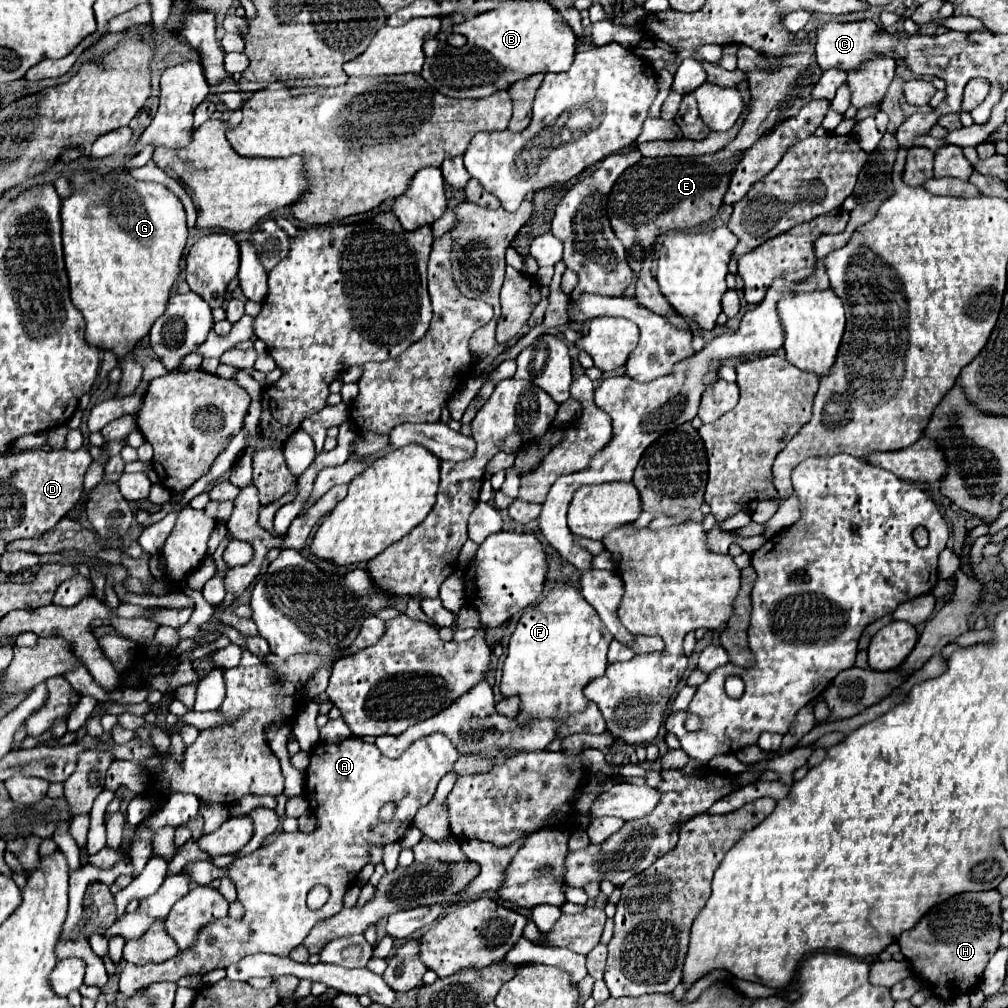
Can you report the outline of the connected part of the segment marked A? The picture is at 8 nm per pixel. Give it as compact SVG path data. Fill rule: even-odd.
M432 733L414 741L398 759L390 759L382 755L376 745L364 743L358 737L350 737L348 741L332 743L332 745L318 743L312 749L312 761L306 771L306 787L308 787L306 793L308 793L310 811L316 817L316 829L312 833L302 833L302 831L280 833L276 841L272 841L270 845L262 845L254 853L230 865L228 873L236 885L238 899L244 905L244 915L240 919L224 917L210 925L204 925L196 935L196 943L186 951L178 951L172 959L166 959L162 963L146 963L146 965L126 963L120 971L120 991L128 997L136 989L144 989L150 983L178 981L180 977L192 975L192 973L204 975L208 971L220 969L224 965L230 965L232 961L240 961L242 957L254 955L254 953L272 953L280 957L288 955L294 947L302 945L304 937L318 921L336 915L344 907L344 901L342 901L344 893L354 885L360 869L366 863L370 863L372 845L386 847L390 843L400 841L404 831L412 825L416 811L434 797L438 781L442 779L444 773L448 773L454 767L458 757L460 753L456 751L454 743L444 733ZM386 801L394 801L398 805L398 815L394 815L390 823L380 823L378 811ZM316 883L326 883L332 895L322 909L310 911L306 905L306 895Z

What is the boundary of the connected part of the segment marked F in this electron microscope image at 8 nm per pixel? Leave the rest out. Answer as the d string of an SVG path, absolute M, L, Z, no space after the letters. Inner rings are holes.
M556 583L546 599L536 603L528 613L522 613L508 643L500 681L504 697L520 695L520 723L526 725L530 719L544 717L564 719L558 739L572 733L604 733L606 725L602 713L596 703L584 697L582 689L588 681L604 675L612 639L580 589L568 583Z

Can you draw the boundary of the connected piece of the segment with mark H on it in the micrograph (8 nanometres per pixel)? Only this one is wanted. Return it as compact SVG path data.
M996 889L956 895L932 907L912 929L898 937L900 951L912 965L914 975L930 983L942 1001L968 993L980 983L988 959L998 949L1002 923L1000 899L1002 895Z

